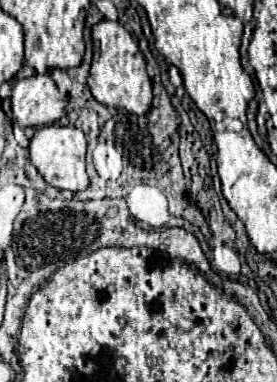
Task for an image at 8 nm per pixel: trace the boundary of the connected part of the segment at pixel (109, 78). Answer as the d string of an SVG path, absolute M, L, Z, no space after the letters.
M100 20L92 26L94 40L94 60L88 76L88 86L92 96L104 104L114 108L126 108L132 114L146 114L152 104L152 84L146 74L144 56L140 56L138 44L124 30L120 22Z

